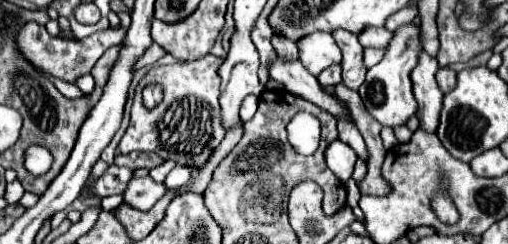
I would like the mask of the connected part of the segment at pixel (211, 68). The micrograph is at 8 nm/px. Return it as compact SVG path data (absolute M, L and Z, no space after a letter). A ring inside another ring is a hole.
M209 53L203 59L191 63L153 67L139 81L131 107L131 123L119 143L119 151L125 155L131 151L153 151L163 159L177 161L177 165L201 167L225 137L219 119L221 79L217 75L217 67L221 63L221 57ZM147 83L159 83L163 87L163 103L159 103L159 107L153 107L153 111L147 111L147 107L143 107L143 87L147 87Z

